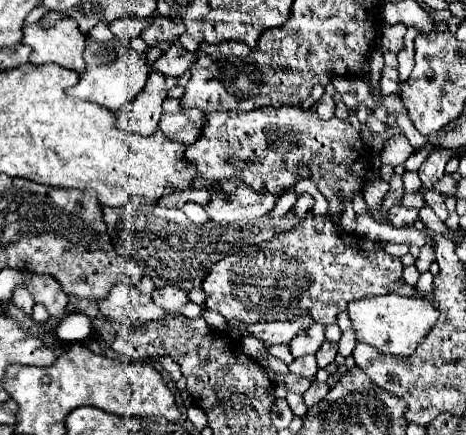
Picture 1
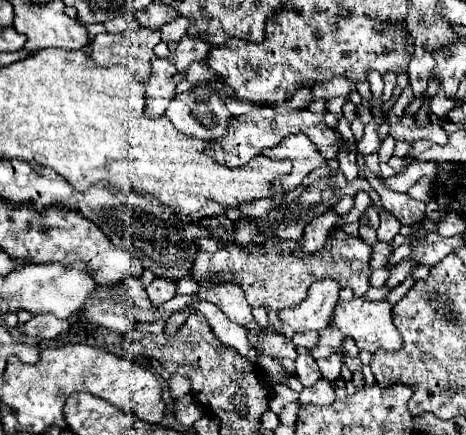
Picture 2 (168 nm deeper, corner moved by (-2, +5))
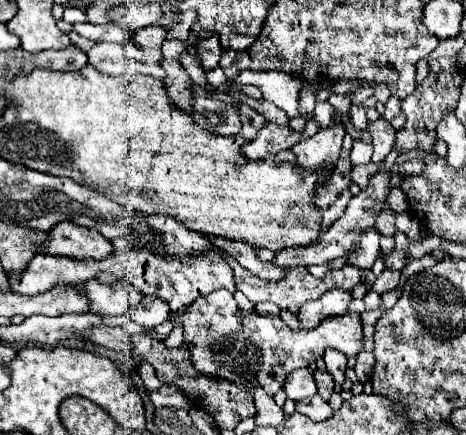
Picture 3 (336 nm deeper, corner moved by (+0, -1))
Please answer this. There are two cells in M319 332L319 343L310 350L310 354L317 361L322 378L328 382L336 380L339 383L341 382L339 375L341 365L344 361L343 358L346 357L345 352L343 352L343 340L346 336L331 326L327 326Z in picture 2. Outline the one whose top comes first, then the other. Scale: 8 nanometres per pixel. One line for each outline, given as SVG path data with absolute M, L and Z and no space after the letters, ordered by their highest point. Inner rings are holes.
M327 326L320 330L320 338L318 339L318 344L315 348L310 350L310 354L313 359L328 358L331 354L337 354L341 357L341 362L343 363L345 352L343 352L343 343L345 340L345 335L341 333L337 328Z
M331 354L328 358L316 359L318 368L321 372L321 376L328 382L336 380L338 383L341 382L340 371L341 371L341 357L337 354Z

